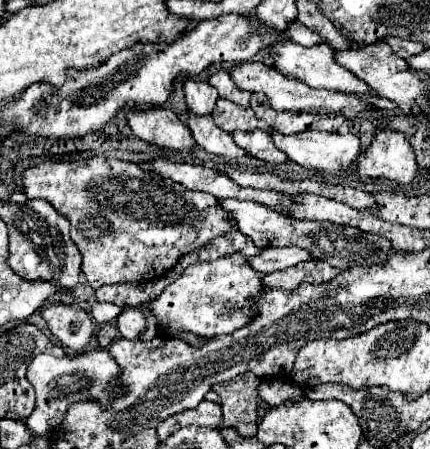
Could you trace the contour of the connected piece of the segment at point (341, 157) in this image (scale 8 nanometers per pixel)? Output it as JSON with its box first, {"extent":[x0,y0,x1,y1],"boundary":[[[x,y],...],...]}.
{"extent":[271,131,361,171],"boundary":[[[271,131],[275,145],[287,153],[287,157],[305,169],[317,169],[317,171],[337,171],[347,169],[359,155],[361,155],[361,141],[353,133],[321,133],[321,131],[307,131],[307,133],[295,133],[295,135],[281,135]]]}

